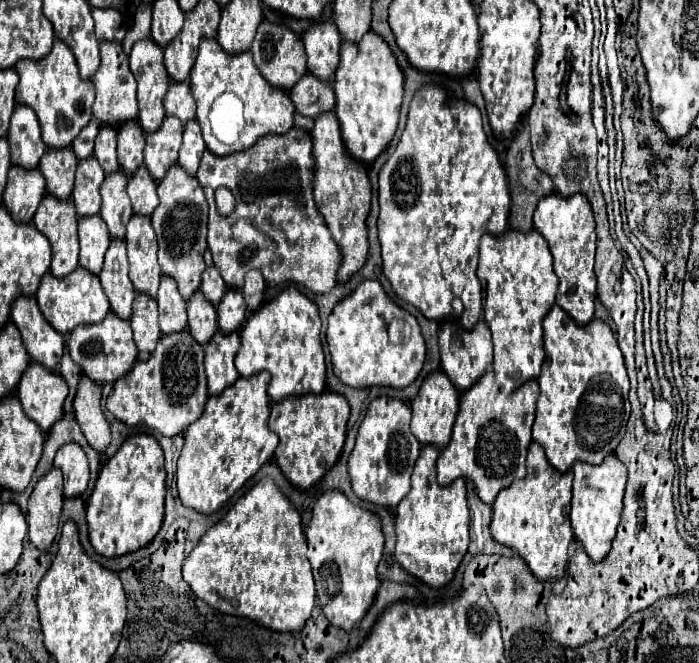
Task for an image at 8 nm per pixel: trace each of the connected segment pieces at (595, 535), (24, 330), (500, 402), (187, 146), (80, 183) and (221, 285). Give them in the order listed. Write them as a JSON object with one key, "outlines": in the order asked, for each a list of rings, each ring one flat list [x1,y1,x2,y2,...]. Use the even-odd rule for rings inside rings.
{"outlines":[[[610,454,604,458,600,466,592,466,588,462,574,462,572,466,574,472,574,490,572,490,572,530,576,540,584,546,588,556,594,562,600,562,606,558,610,552,612,540,616,536,616,526,620,522,620,512,622,512,622,500,624,500,624,490,626,490,626,466]],[[20,296,12,304,10,312,12,322,22,334,22,342,30,358,38,364,44,364,50,370,56,370,64,352,64,336,56,332,50,322,40,314,38,302,34,296]],[[492,370,484,372,460,396,460,412,454,422,452,440,438,458,438,482,446,486,456,478,468,478,474,482,478,496,490,504,502,488,522,478,526,474,526,452,532,442,530,434,538,396,538,380,528,380,512,394,502,396]],[[196,120,186,122,184,126,184,138,182,138,182,148,180,148,180,158,178,164,190,174,196,176,202,152,206,150,206,144,202,140,202,132,200,132,200,124]],[[94,156,78,162,76,184,72,192,72,202,78,216,92,216,100,210,100,184,104,180,104,170]],[[208,266,208,268,204,270,200,290,206,294,206,298,208,298,212,304,218,304,218,302,222,300,224,292,228,290,228,286,226,286,226,282,222,280,222,276,220,276,220,272,218,272,216,266]]]}

